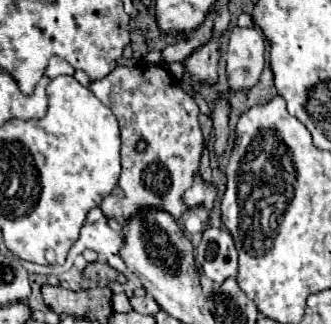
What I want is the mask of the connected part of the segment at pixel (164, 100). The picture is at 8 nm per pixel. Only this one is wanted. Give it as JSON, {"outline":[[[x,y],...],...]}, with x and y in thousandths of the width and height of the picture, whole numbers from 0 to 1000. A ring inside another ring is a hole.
{"outline":[[[492,201],[462,207],[347,207],[323,238],[281,250],[269,269],[353,361],[366,392],[366,546],[341,590],[305,620],[305,651],[317,670],[341,670],[360,688],[390,676],[402,657],[438,639],[474,639],[511,651],[529,676],[559,657],[559,633],[547,620],[553,596],[583,571],[583,540],[601,522],[601,491],[613,472],[613,417],[595,380],[601,330],[589,306],[547,269],[541,244],[517,231]],[[432,435],[438,460],[414,466],[414,441]]]}

